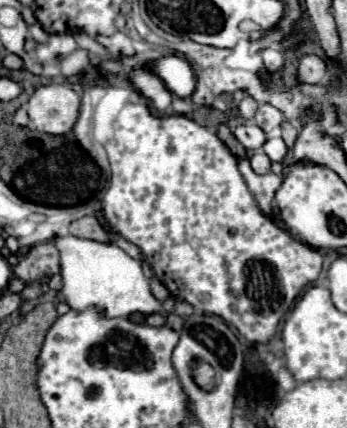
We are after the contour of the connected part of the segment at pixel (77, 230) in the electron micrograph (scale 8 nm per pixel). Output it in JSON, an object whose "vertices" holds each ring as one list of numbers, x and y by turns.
{"vertices":[[84,216,84,218,76,220,76,222,72,222,72,236,94,240,94,242,110,242,112,244,110,234,100,226,100,222,94,216]]}

